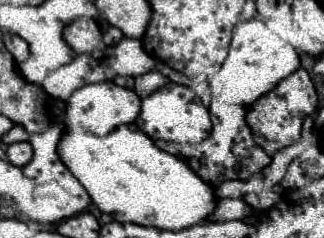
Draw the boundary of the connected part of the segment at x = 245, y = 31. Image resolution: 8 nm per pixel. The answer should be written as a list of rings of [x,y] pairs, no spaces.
[[[261,18],[243,20],[233,30],[233,40],[229,46],[229,56],[223,62],[219,74],[219,92],[211,100],[211,134],[199,144],[183,144],[179,156],[191,166],[191,170],[207,182],[211,188],[221,186],[225,180],[249,180],[251,174],[259,174],[267,166],[265,152],[255,146],[251,130],[245,122],[243,104],[255,102],[259,96],[269,92],[281,78],[289,76],[299,68],[301,60],[297,50],[273,34]]]

